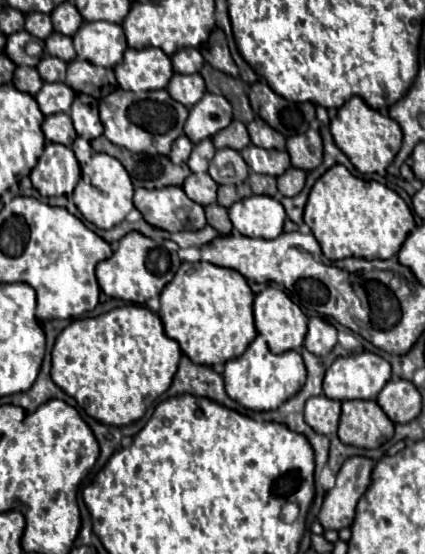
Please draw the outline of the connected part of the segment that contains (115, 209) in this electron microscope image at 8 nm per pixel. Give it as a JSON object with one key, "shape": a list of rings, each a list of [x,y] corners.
{"shape":[[[93,154],[91,162],[81,168],[81,180],[73,192],[73,202],[81,216],[95,224],[97,228],[113,228],[125,220],[125,216],[133,210],[133,184],[127,170],[115,158],[107,154]]]}

